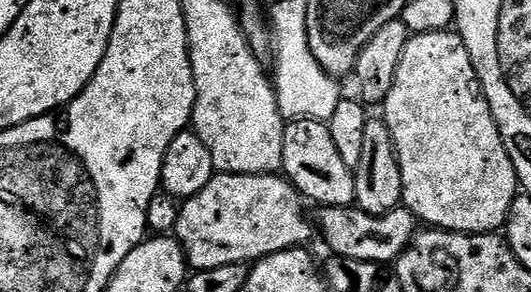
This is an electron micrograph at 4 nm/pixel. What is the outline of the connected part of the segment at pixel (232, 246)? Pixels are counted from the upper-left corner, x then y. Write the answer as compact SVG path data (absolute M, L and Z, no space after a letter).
M216 173L198 195L187 198L181 204L178 223L174 236L184 248L189 266L193 270L226 267L230 263L255 263L263 257L281 253L287 249L298 249L307 246L308 240L314 237L314 225L304 214L305 202L288 178L275 173L262 175L234 175L233 173Z

